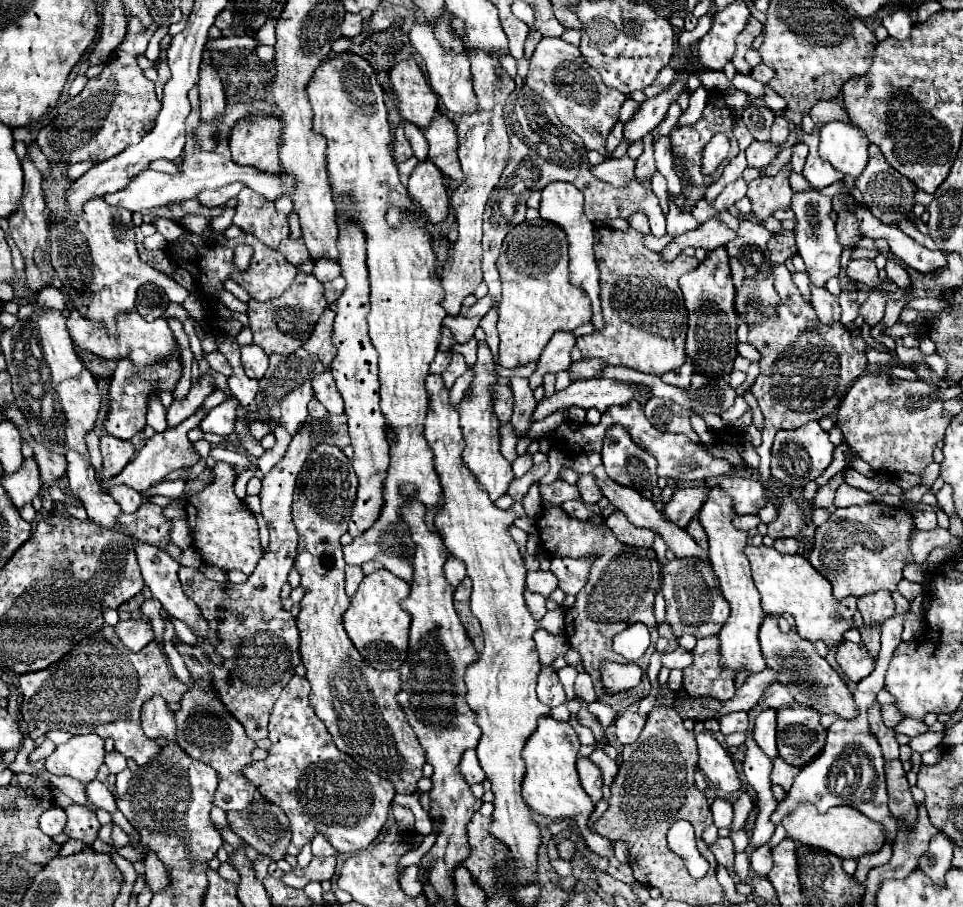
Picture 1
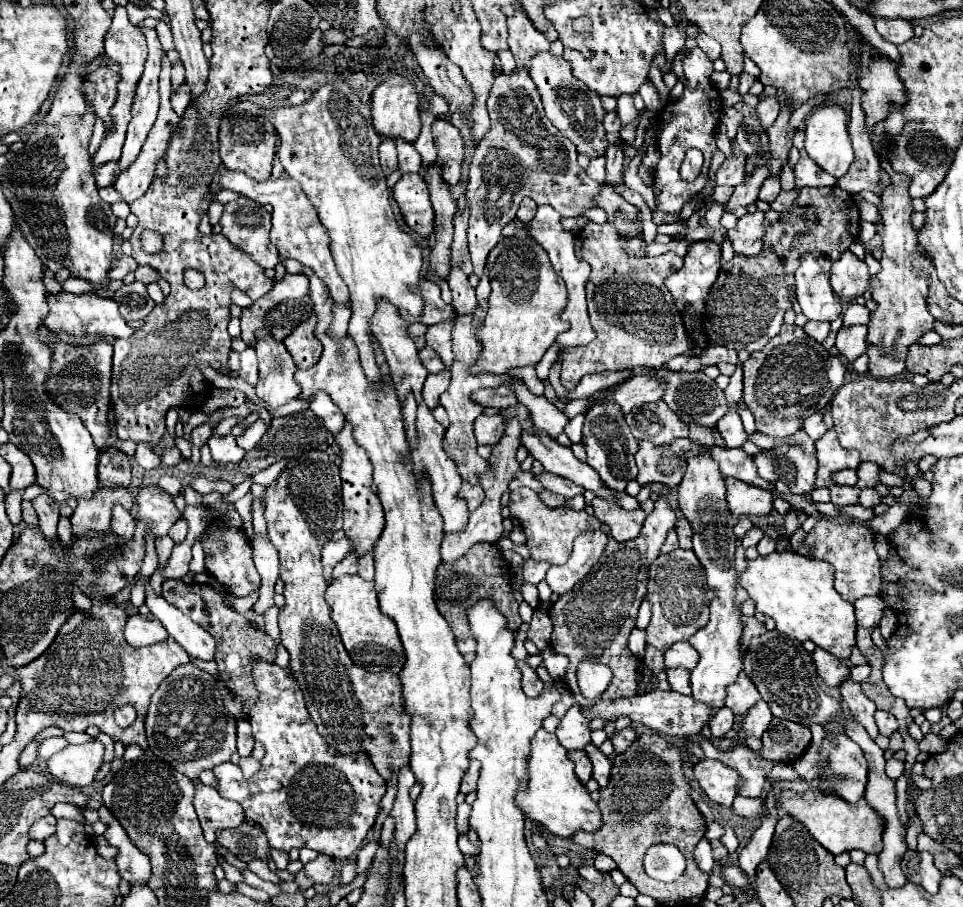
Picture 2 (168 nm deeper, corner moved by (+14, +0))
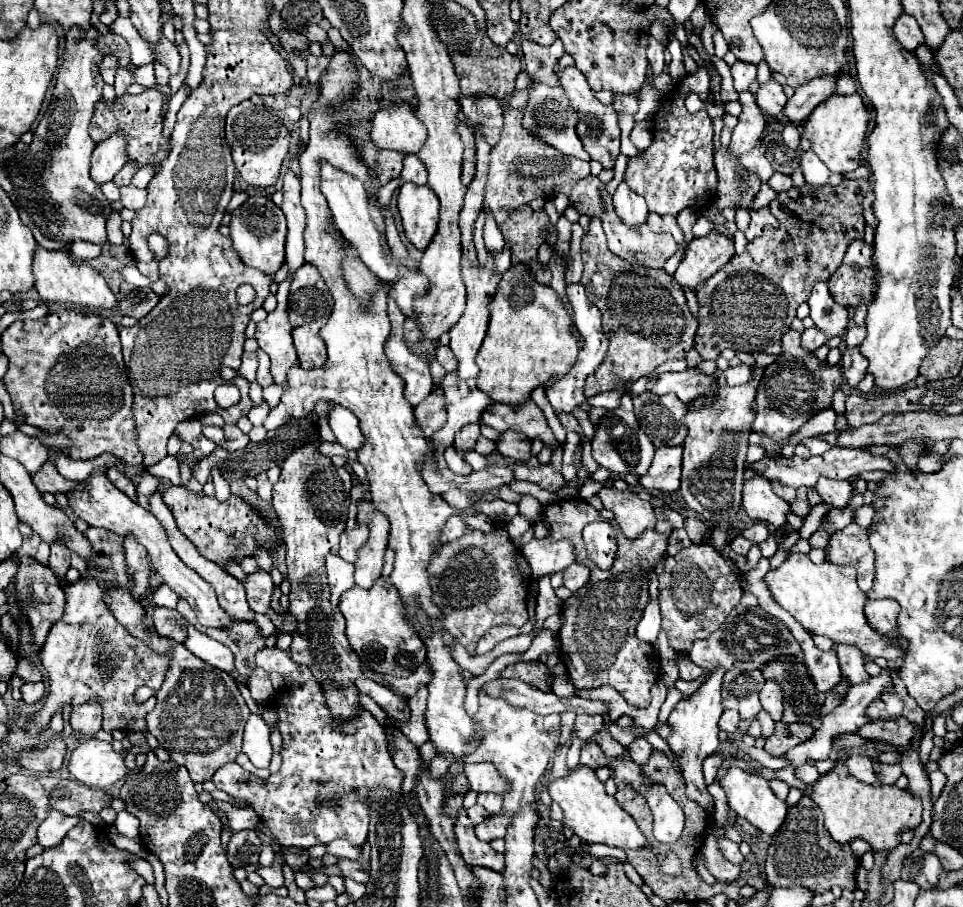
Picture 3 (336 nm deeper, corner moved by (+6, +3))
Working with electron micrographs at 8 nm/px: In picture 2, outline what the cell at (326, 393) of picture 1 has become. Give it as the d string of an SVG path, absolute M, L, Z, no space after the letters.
M318 391L312 395L310 399L310 409L324 421L326 429L334 435L342 429L344 425L344 415L342 411L334 405L334 401L324 393L324 391Z

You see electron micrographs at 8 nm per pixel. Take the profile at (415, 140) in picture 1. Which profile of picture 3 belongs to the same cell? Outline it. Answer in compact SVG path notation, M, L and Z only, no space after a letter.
M406 154L404 156L404 168L402 168L402 180L424 186L426 180L428 180L426 176L428 174L424 170L424 164L418 160L418 156L416 154Z

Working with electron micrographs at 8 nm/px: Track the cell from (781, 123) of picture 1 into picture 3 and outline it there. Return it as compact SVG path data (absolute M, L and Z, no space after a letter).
M770 78L766 84L760 84L760 88L756 92L756 100L764 114L776 116L782 112L784 104L786 104L786 94L782 92L782 86L774 78Z

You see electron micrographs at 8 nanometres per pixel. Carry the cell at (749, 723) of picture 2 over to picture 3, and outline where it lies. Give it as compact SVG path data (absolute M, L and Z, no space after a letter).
M766 680L762 692L760 692L760 702L762 706L770 712L770 716L778 722L782 718L782 702L784 702L784 696L782 696L782 688L778 682L772 682L772 680Z

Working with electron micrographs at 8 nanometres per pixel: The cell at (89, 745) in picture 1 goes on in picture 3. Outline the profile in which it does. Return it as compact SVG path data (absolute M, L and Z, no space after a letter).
M82 740L70 756L68 770L78 782L100 790L122 780L128 772L124 756L100 740Z

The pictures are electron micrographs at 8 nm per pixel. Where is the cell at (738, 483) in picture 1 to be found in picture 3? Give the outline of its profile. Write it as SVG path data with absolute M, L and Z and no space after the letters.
M760 476L744 482L742 508L750 518L770 522L776 528L782 528L786 524L786 514L790 512L790 504L776 496L770 488L770 482Z

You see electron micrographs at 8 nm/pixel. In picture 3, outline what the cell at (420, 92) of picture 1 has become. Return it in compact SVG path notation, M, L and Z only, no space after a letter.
M400 102L374 114L370 138L380 150L416 154L424 144L426 130L424 124L416 118L414 108Z

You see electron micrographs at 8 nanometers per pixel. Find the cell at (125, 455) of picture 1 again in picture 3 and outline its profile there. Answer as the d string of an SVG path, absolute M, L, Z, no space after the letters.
M110 468L110 470L106 472L106 476L108 476L108 480L110 480L118 490L122 490L126 496L130 496L132 500L136 500L136 486L134 486L134 482L132 482L130 478L126 478L124 474L120 474L116 468Z

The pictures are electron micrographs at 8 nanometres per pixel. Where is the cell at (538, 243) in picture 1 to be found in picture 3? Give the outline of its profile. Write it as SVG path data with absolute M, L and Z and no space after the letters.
M524 264L512 266L502 276L498 294L490 304L488 332L486 332L486 338L480 346L480 352L476 356L476 364L480 368L478 388L484 394L488 394L490 398L494 398L494 402L502 402L502 404L518 408L522 402L530 400L530 394L536 388L550 386L552 380L562 378L574 366L576 354L578 354L578 344L568 328L570 328L570 316L566 314L566 308L560 302L558 294L550 286L538 284L532 278L528 266L524 266Z

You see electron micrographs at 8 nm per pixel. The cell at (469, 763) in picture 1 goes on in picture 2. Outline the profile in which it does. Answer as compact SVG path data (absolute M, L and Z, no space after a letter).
M470 761L470 767L468 767L468 771L464 773L464 779L462 779L462 785L460 785L460 791L462 791L464 795L476 789L478 771L480 771L480 763L478 763L478 761Z

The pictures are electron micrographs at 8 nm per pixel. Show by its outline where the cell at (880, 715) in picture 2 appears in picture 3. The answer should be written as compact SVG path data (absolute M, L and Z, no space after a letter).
M898 718L898 720L886 720L886 722L868 722L856 734L866 740L882 740L882 742L906 748L916 736L916 732L918 728L914 724L910 724L906 718Z

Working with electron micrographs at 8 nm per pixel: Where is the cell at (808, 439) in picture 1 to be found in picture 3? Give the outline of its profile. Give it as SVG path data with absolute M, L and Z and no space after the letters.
M822 478L814 488L822 500L834 508L844 510L852 500L852 484L850 482L830 482L828 478Z

